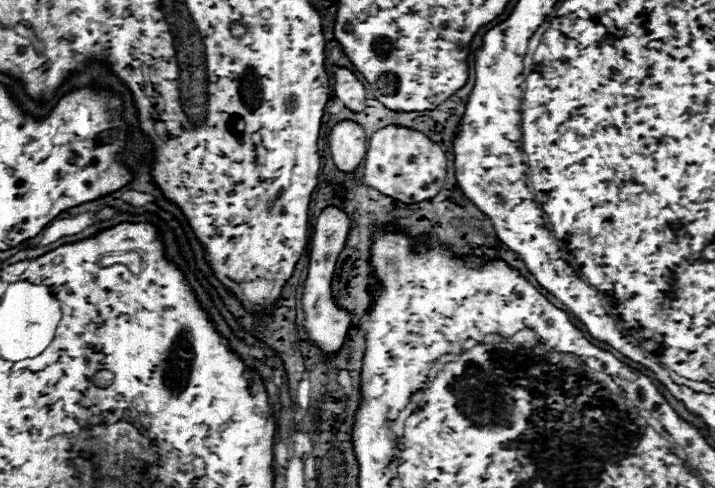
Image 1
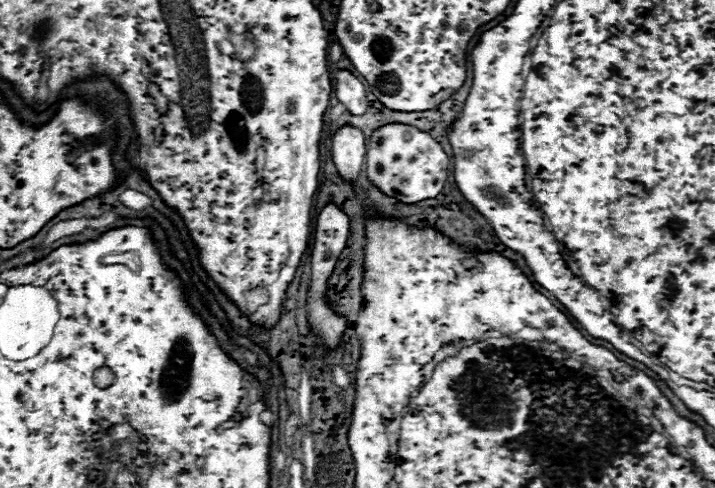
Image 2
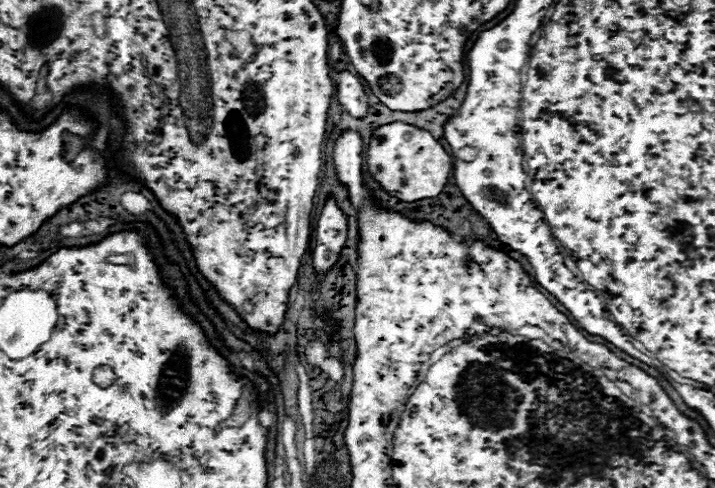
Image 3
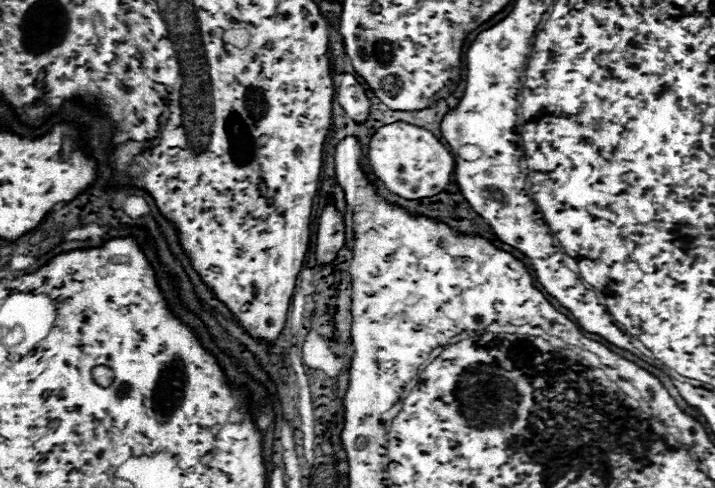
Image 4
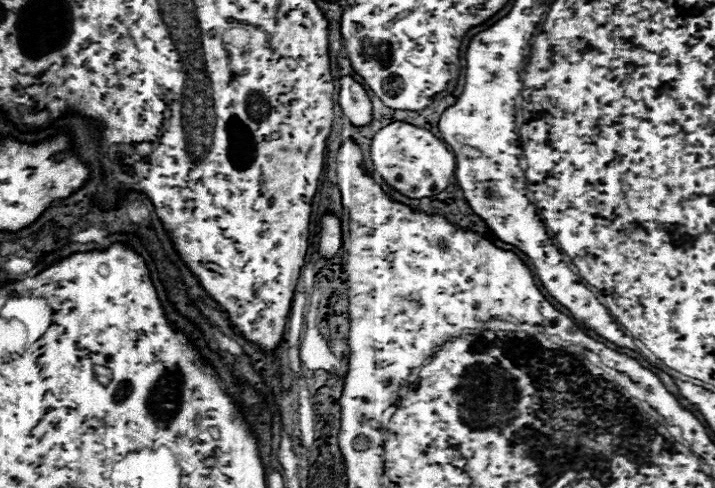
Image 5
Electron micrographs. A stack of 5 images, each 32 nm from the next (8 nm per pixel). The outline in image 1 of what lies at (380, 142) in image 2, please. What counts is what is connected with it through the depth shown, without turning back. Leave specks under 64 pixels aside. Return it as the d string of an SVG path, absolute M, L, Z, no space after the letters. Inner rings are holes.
M388 126L372 134L364 160L364 174L360 182L406 204L434 198L446 178L444 150L424 134L410 128Z

